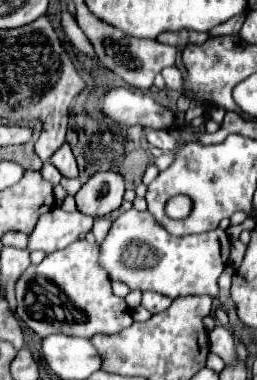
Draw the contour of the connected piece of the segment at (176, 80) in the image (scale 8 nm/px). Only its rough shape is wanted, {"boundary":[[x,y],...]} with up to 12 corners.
{"boundary":[[177,66],[165,68],[165,84],[185,96],[183,75]]}

